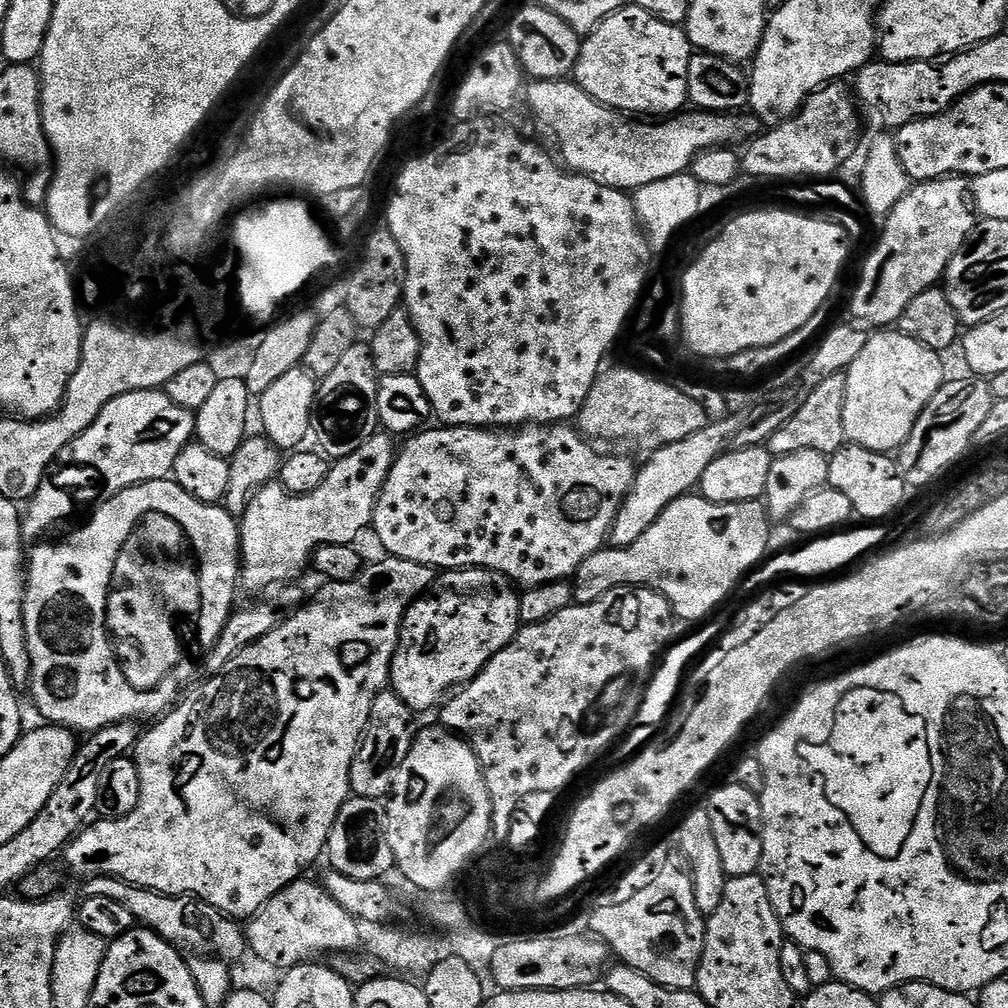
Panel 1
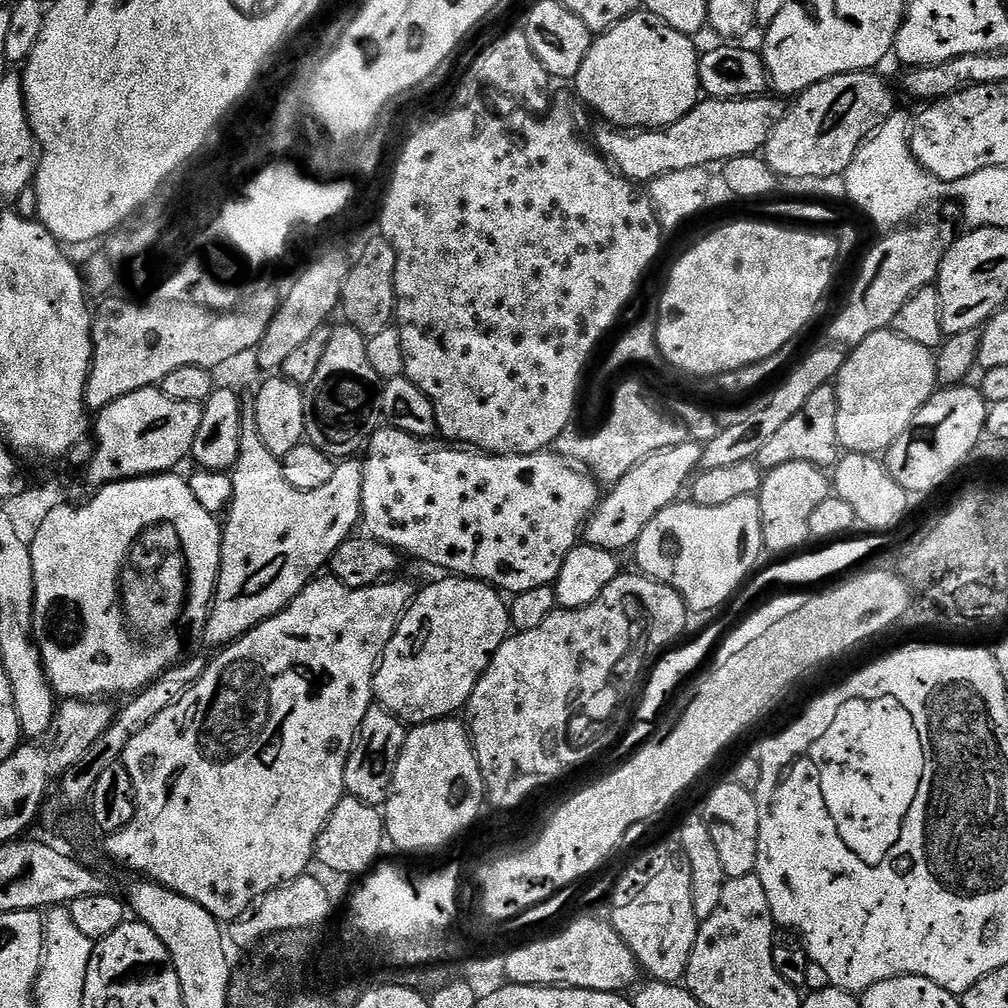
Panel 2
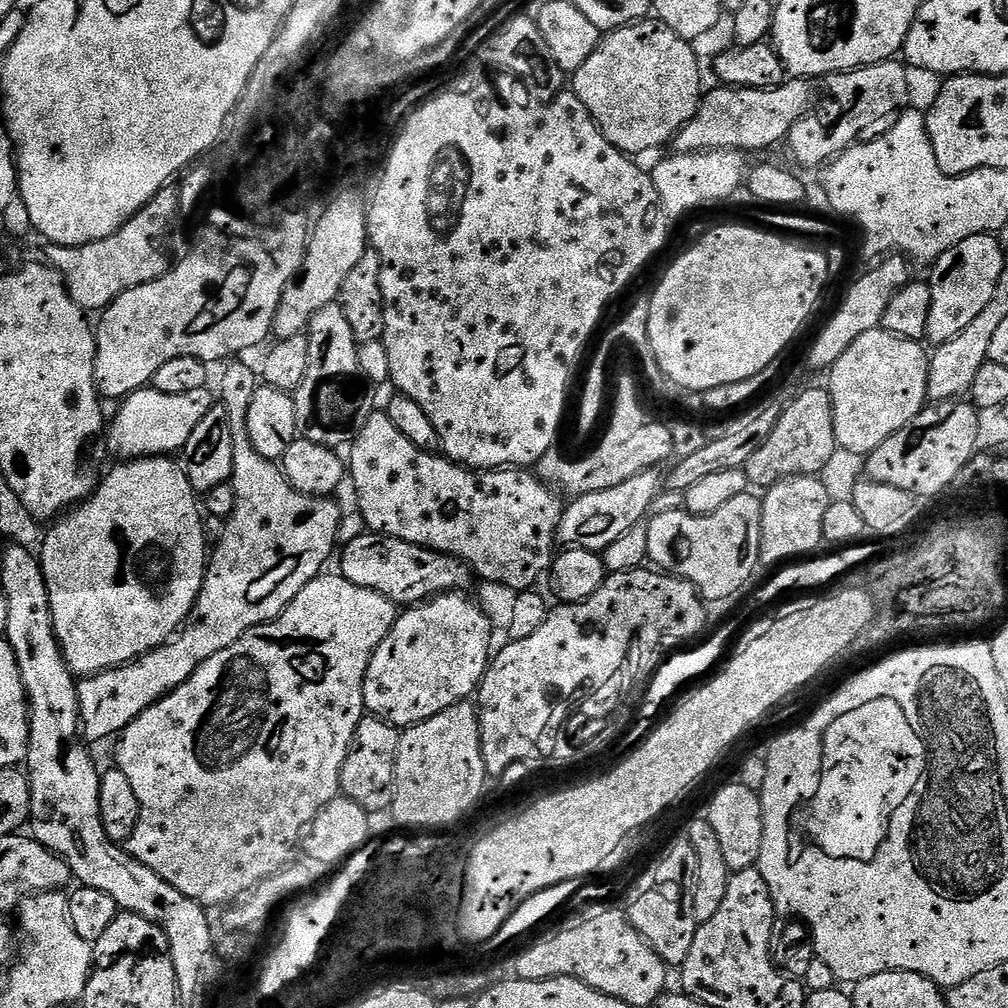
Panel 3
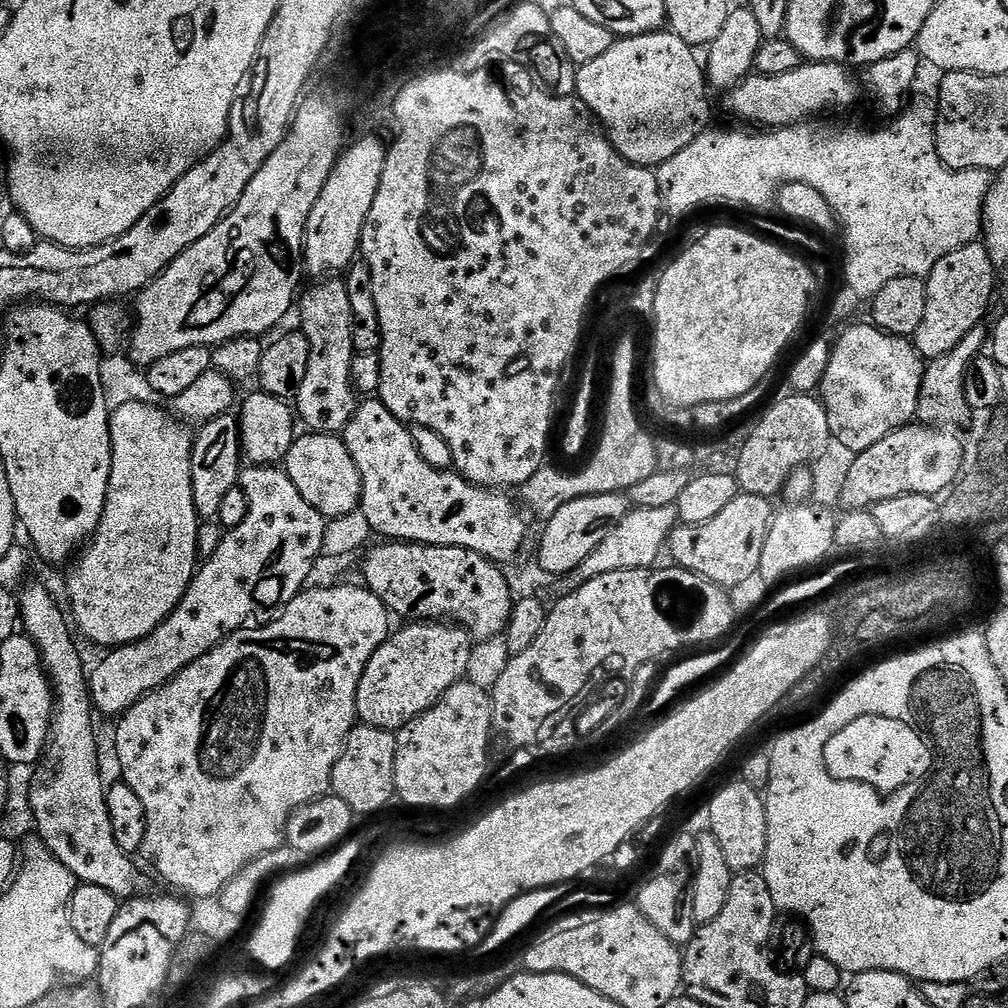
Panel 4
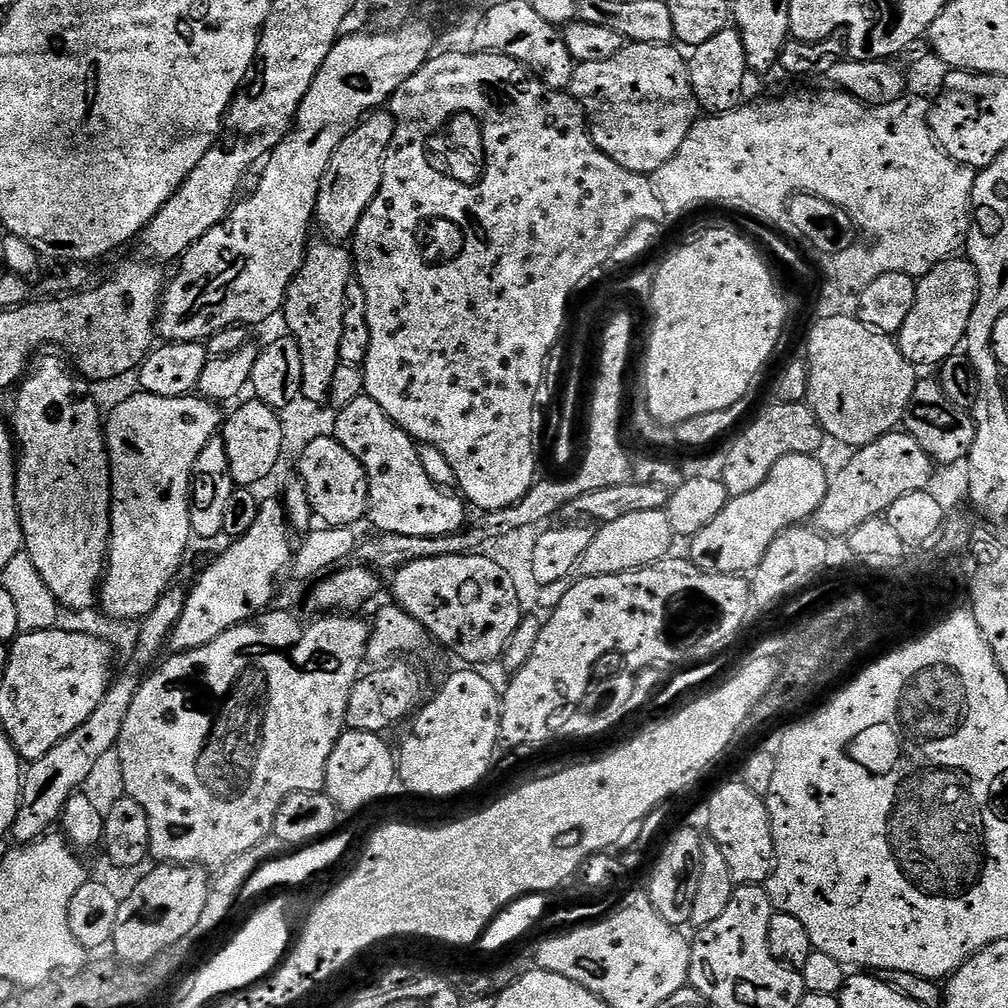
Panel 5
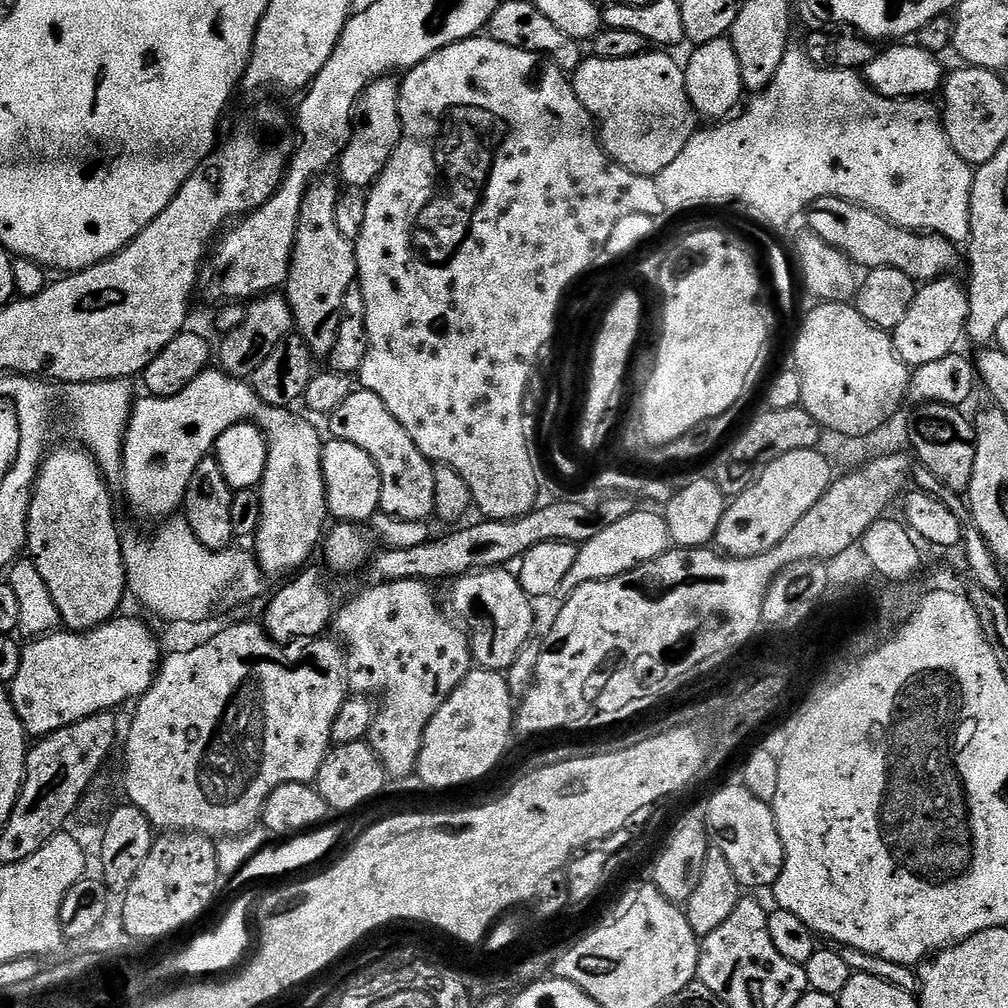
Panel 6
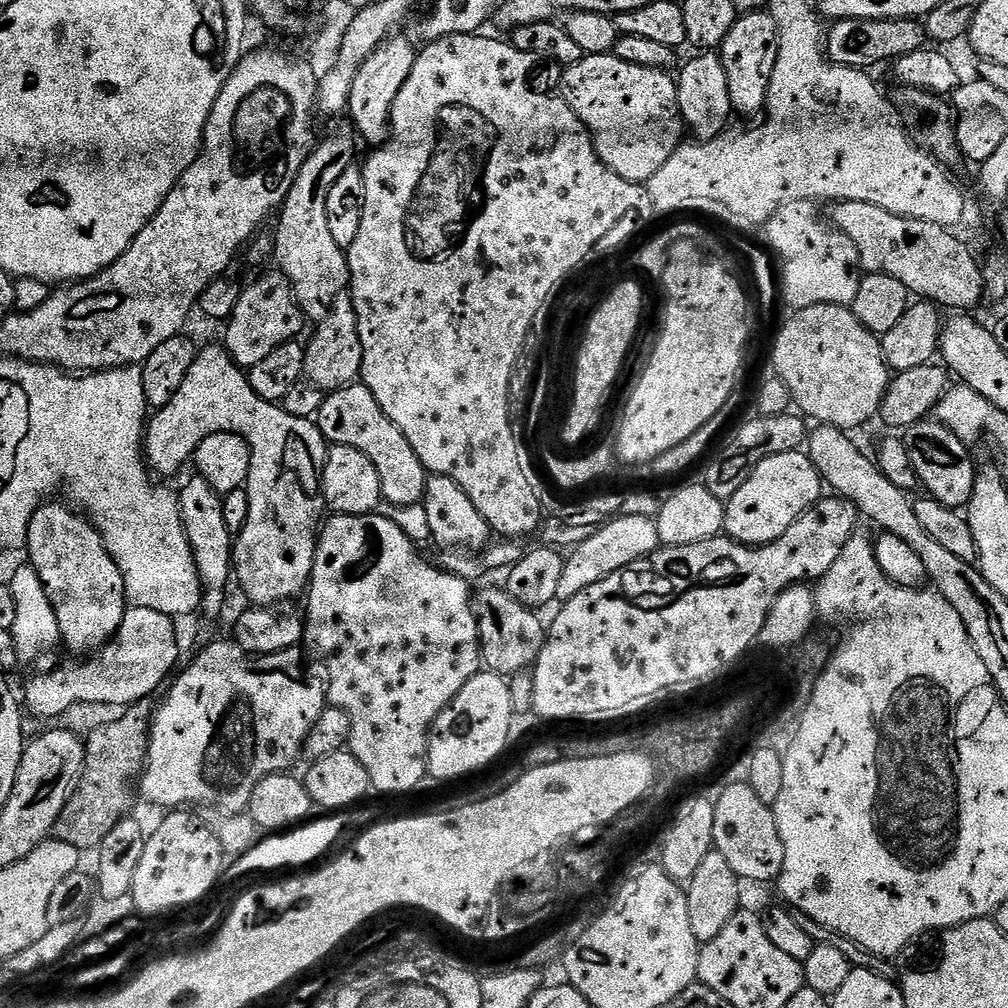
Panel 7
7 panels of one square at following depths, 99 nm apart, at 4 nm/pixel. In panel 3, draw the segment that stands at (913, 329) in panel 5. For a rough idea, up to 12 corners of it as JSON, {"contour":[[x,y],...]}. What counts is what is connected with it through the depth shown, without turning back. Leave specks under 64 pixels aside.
{"contour":[[992,234],[931,265],[927,339],[950,342],[990,306],[1006,263]]}

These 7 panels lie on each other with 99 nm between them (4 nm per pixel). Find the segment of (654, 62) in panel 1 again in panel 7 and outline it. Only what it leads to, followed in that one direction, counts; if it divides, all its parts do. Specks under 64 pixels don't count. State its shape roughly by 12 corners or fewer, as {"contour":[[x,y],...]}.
{"contour":[[616,55],[562,72],[600,161],[634,184],[686,129],[677,81]]}

